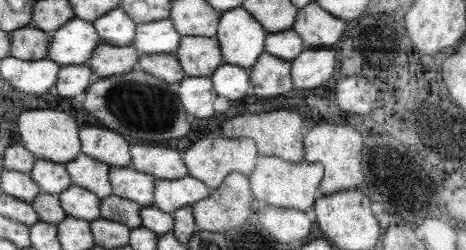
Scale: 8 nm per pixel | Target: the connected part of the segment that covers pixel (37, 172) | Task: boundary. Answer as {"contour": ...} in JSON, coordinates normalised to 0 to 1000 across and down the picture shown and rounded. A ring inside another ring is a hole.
{"contour":[[[75,636],[60,696],[94,776],[116,780],[152,740],[137,656],[124,648]]]}

